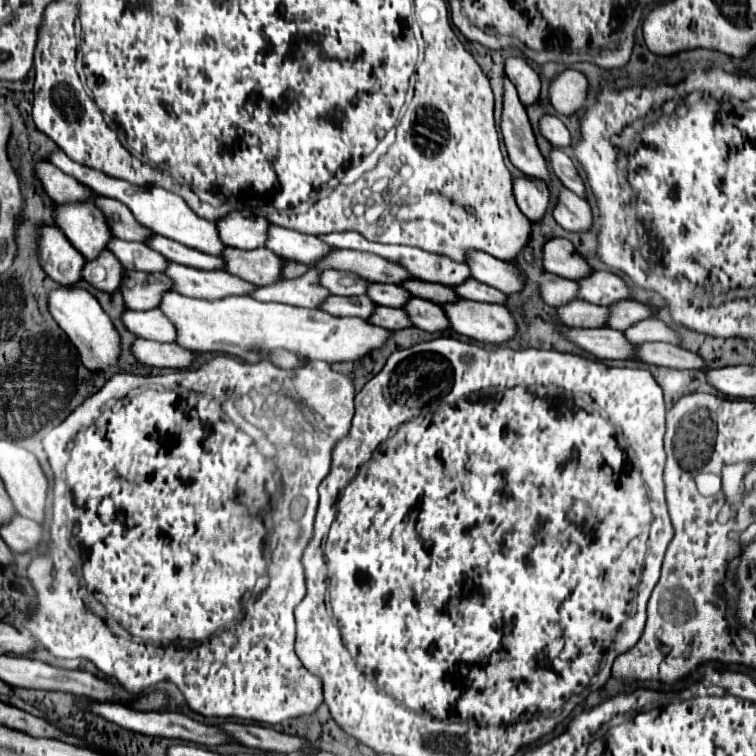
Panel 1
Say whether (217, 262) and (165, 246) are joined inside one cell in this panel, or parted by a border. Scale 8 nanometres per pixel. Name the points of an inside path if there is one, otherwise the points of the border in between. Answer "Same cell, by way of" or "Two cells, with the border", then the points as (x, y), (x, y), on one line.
Same cell, by way of (166, 251)

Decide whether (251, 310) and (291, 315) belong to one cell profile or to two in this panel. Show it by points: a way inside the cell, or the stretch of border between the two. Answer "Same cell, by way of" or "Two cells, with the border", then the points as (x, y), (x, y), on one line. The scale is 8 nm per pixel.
Same cell, by way of (271, 317)

